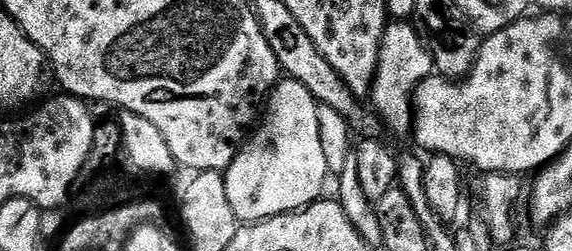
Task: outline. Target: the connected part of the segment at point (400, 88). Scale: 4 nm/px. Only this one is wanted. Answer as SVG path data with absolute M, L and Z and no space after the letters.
M393 20L388 23L381 37L377 71L373 77L371 106L382 127L401 138L413 133L413 93L425 78L434 73L433 57L423 44L417 27L409 20Z

